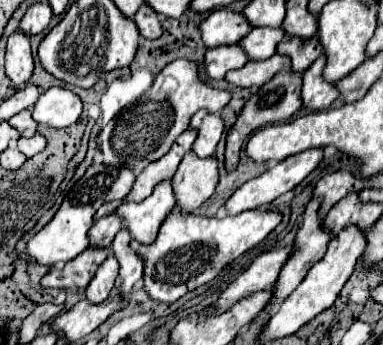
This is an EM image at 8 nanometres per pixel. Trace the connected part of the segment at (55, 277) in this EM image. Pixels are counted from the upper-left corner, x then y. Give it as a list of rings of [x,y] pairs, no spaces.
[[[86,249],[76,259],[52,267],[52,271],[42,279],[42,287],[54,289],[76,289],[84,291],[90,279],[94,277],[98,265],[108,257],[110,249]]]

